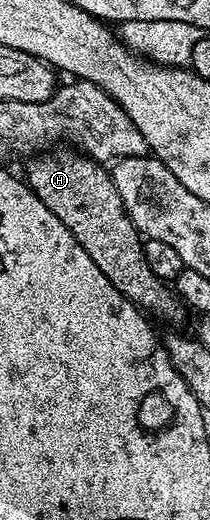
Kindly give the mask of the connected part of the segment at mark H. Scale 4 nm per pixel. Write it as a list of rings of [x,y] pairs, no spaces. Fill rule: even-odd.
[[[58,146],[53,150],[46,150],[35,155],[26,168],[25,183],[30,185],[36,198],[40,198],[40,202],[44,202],[44,206],[48,206],[48,210],[52,210],[52,214],[56,214],[56,218],[60,218],[60,222],[68,226],[72,238],[76,238],[76,242],[80,242],[80,246],[88,250],[88,258],[92,258],[92,262],[96,262],[96,266],[104,270],[104,278],[108,278],[108,282],[112,282],[112,286],[116,286],[120,294],[124,294],[151,317],[159,316],[160,319],[167,320],[170,326],[178,326],[178,323],[188,316],[187,309],[178,299],[178,294],[173,287],[149,269],[148,262],[145,261],[143,237],[139,236],[132,218],[124,210],[124,202],[120,202],[120,194],[114,185],[113,175],[107,169],[105,172],[102,169],[105,167],[99,161],[91,160],[81,151],[62,147],[66,146]]]

